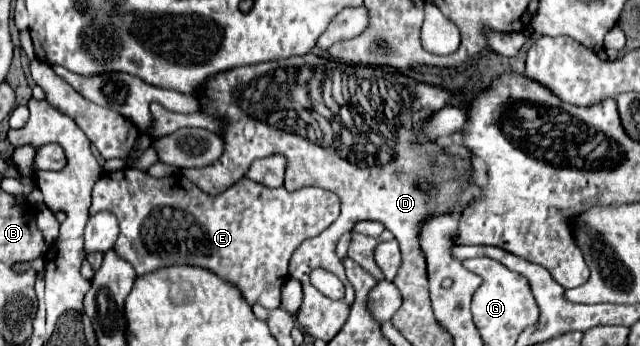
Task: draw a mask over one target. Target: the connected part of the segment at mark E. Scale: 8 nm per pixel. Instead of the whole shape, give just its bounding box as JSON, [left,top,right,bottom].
[90,167,340,309]

